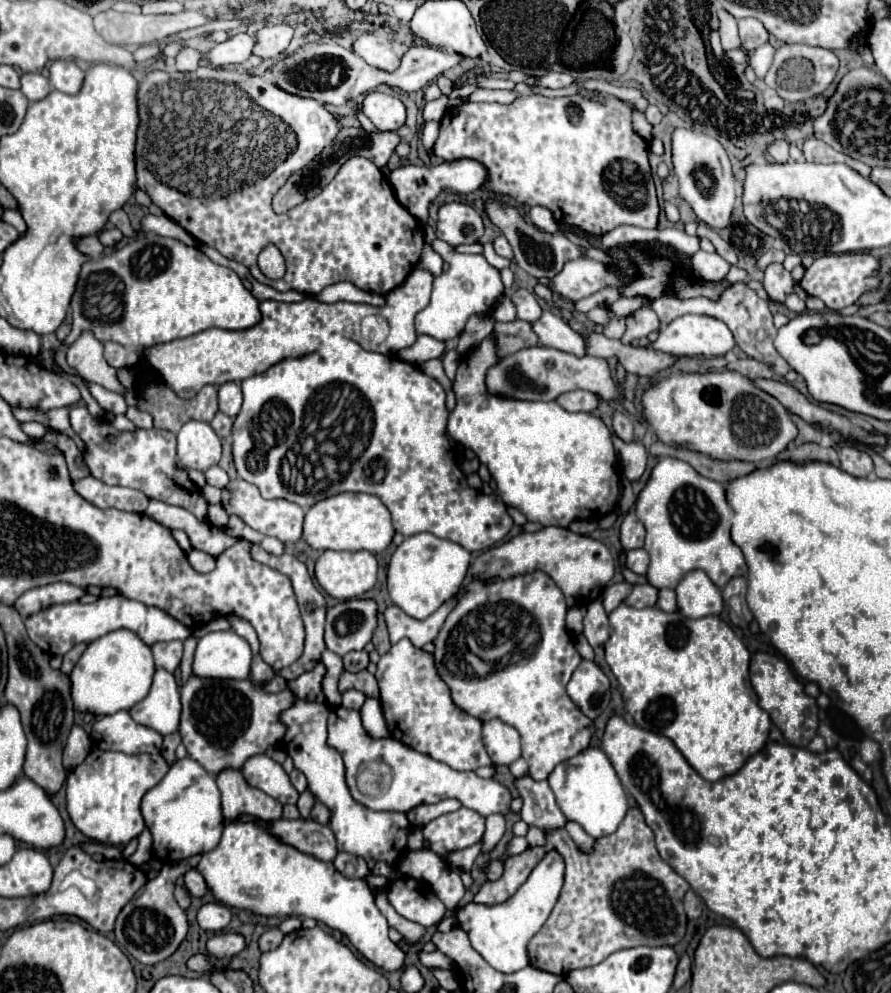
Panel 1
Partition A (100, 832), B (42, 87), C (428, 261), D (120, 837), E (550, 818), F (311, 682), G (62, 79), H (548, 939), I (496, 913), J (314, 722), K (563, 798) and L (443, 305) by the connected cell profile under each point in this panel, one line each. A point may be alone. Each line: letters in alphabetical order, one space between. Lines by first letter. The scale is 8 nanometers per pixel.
A D
B
C
E
F
G
H
I
J
K
L

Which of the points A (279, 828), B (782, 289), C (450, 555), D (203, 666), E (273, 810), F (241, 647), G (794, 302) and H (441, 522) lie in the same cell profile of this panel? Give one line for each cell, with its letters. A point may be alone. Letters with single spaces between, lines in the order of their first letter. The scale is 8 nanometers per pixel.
A
B
C
D F
E
G
H

